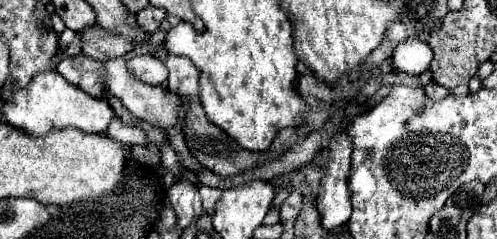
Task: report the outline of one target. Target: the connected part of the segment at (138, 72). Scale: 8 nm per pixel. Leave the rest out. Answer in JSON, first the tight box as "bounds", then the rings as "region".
{"bounds":[126,55,168,85],"region":[[[138,55],[126,61],[126,65],[136,79],[148,85],[162,85],[168,77],[168,69],[164,67],[164,63],[152,55]]]}

